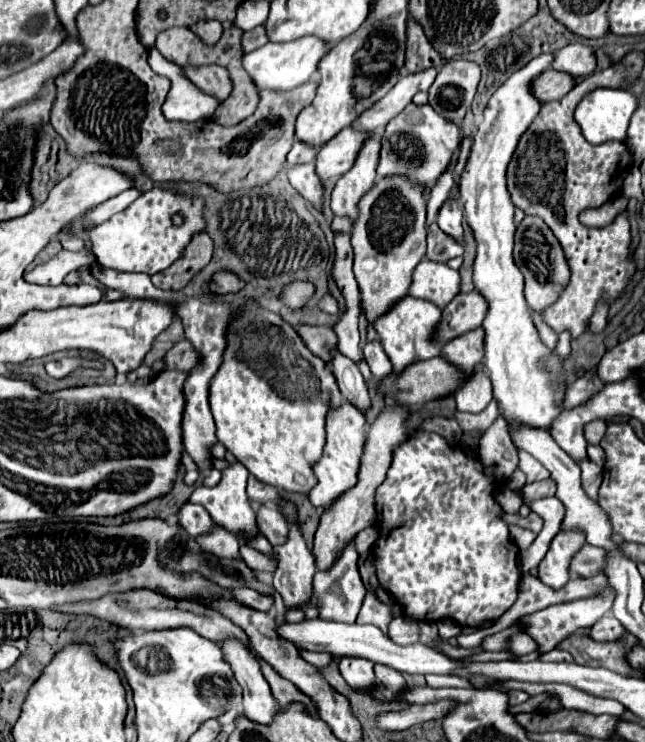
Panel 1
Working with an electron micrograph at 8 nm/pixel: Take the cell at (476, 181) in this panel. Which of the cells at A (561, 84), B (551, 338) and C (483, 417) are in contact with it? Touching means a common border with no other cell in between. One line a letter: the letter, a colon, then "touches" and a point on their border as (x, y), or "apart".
A: touches (530, 86)
B: touches (539, 334)
C: touches (497, 405)

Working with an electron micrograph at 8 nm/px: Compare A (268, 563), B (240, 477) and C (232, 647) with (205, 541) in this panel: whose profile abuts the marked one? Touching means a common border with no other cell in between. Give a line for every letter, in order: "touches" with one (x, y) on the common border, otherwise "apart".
A: touches (240, 552)
B: touches (225, 529)
C: apart

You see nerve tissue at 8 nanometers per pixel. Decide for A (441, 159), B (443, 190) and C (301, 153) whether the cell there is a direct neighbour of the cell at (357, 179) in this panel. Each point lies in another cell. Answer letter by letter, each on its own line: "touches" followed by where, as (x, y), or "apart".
A: touches (379, 155)
B: apart
C: apart

